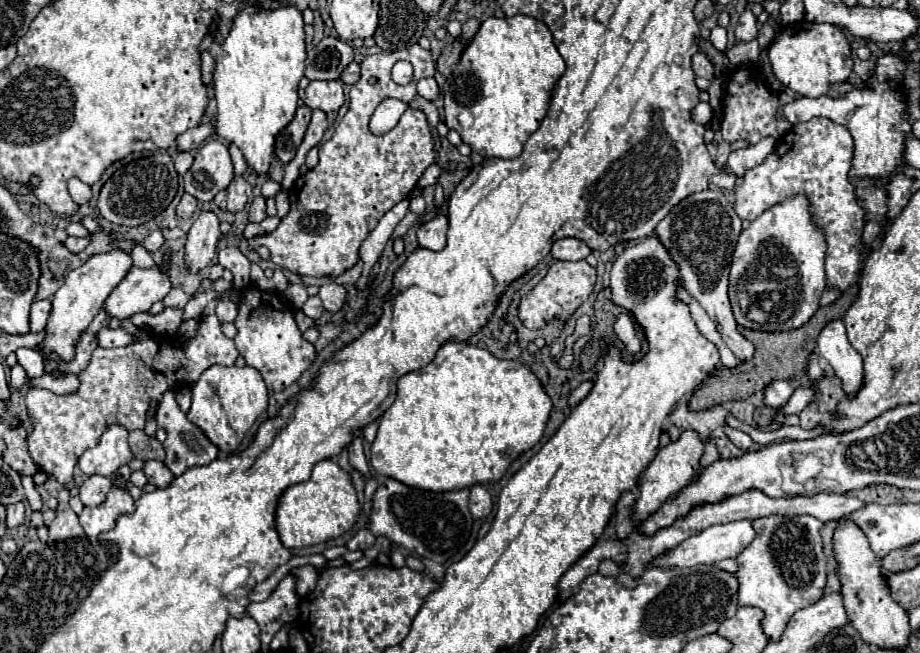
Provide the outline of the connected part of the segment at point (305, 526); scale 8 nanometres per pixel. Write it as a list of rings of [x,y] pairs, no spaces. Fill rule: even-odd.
[[[324,459],[314,465],[312,477],[306,483],[288,487],[276,509],[276,527],[282,543],[288,549],[310,547],[350,533],[360,515],[360,503],[350,475],[338,463]]]

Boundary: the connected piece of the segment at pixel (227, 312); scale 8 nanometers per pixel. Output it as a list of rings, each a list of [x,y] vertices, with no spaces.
[[[226,291],[226,295],[216,305],[216,317],[220,319],[220,323],[234,323],[236,315],[238,315],[238,305],[234,305],[228,299],[228,291]]]

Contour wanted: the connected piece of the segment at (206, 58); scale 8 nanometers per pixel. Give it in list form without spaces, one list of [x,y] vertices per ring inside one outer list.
[[[204,51],[204,53],[202,53],[202,83],[204,83],[204,85],[210,85],[210,83],[212,83],[214,69],[216,69],[214,57],[212,57],[208,51]]]

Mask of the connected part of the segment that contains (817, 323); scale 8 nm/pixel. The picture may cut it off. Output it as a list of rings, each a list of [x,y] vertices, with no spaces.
[[[858,285],[848,287],[842,293],[840,299],[836,299],[832,305],[820,307],[816,311],[816,315],[804,327],[798,327],[798,329],[792,329],[792,331],[762,333],[762,331],[752,331],[752,329],[738,327],[740,333],[756,345],[756,353],[754,353],[752,361],[740,363],[734,369],[720,369],[718,373],[710,375],[706,379],[706,385],[696,389],[694,397],[690,399],[690,407],[698,411],[698,409],[708,409],[708,407],[714,407],[714,405],[720,405],[720,403],[726,403],[726,401],[748,399],[750,395],[754,395],[758,391],[764,391],[776,379],[802,379],[806,375],[806,367],[808,367],[810,355],[816,349],[816,339],[818,339],[820,331],[828,325],[828,321],[836,321],[836,319],[842,319],[846,315],[846,311],[858,299],[858,291],[860,291]]]

